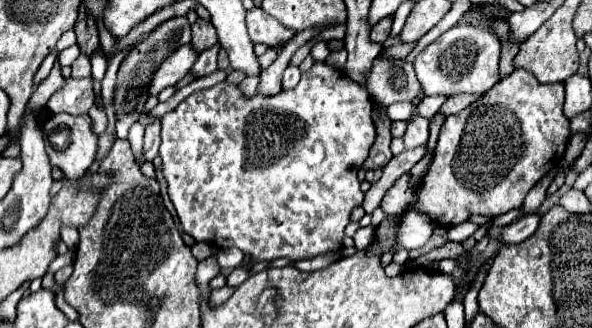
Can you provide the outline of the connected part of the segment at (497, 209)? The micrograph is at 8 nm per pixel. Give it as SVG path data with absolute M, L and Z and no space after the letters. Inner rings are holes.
M519 68L499 80L477 102L445 118L433 160L417 184L407 210L421 212L439 226L455 226L469 220L473 214L495 218L513 208L521 208L527 192L537 184L537 180L555 168L563 158L569 140L569 120L563 114L563 92L565 88L561 82L541 84L533 78L533 74L529 74L529 70Z

